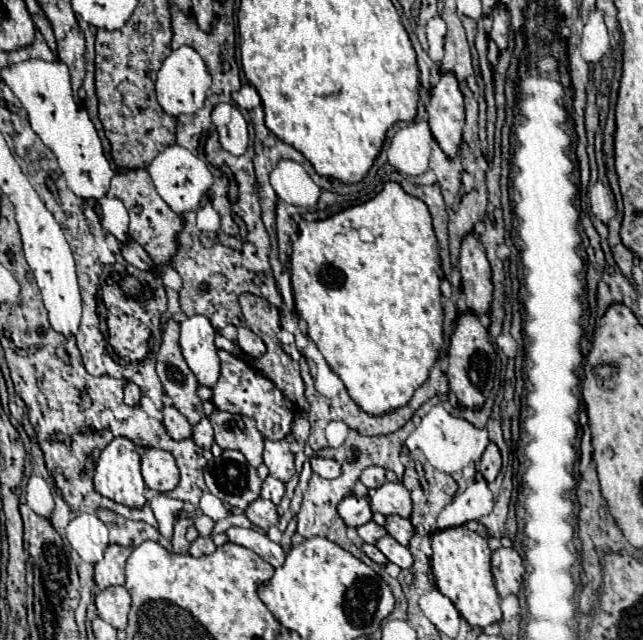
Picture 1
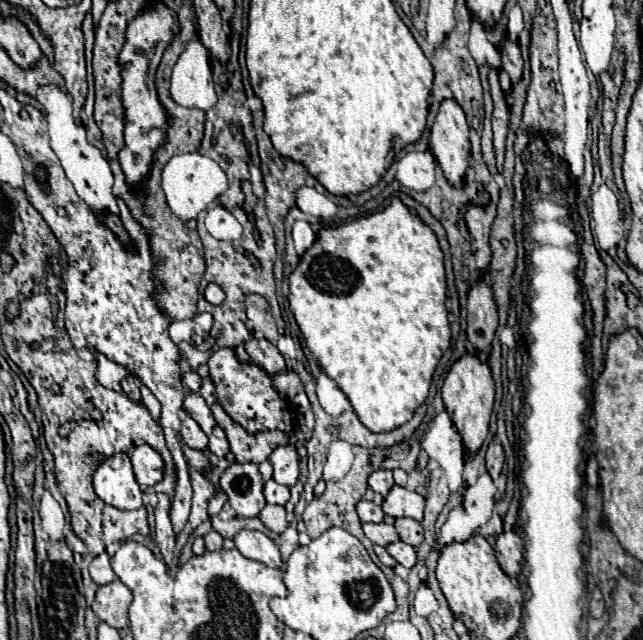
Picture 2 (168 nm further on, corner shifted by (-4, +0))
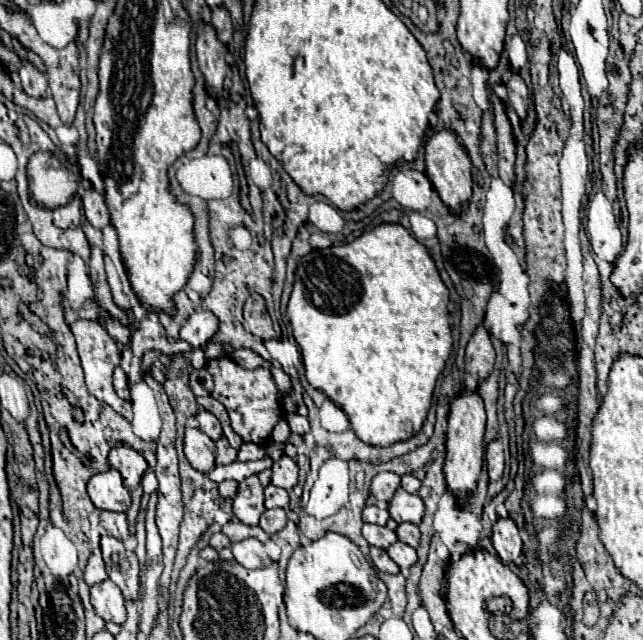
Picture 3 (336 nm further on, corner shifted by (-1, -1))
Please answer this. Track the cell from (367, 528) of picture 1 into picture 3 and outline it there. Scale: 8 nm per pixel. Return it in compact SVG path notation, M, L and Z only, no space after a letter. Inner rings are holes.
M366 523L366 525L364 525L362 535L364 535L364 539L366 539L370 545L380 547L380 549L388 549L392 543L396 543L396 541L398 541L396 533L394 533L394 531L390 531L388 527L370 525L370 523Z

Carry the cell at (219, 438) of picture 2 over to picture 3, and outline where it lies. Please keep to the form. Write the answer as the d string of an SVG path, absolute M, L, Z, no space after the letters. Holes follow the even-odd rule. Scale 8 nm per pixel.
M220 437L220 441L216 441L216 451L218 451L218 457L216 457L218 465L230 465L230 463L236 461L238 449L230 447L230 443L228 443L226 437Z

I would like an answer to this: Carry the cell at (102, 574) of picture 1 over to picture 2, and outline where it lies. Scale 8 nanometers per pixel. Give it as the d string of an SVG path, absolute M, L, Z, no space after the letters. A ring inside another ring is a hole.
M107 552L99 554L99 556L91 562L91 566L89 566L89 574L91 574L93 582L99 584L99 586L105 586L105 584L113 582L117 576L115 576L115 572L113 572L113 568L111 568L111 556L109 556Z

